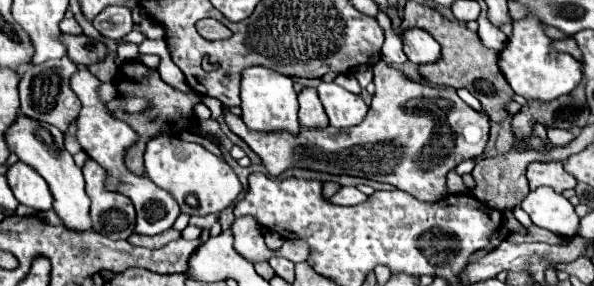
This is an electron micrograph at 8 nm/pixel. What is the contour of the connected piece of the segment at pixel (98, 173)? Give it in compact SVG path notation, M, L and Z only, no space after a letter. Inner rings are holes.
M93 160L83 164L87 194L91 198L91 224L93 230L115 240L127 240L135 230L135 208L127 196L107 190L109 174Z

